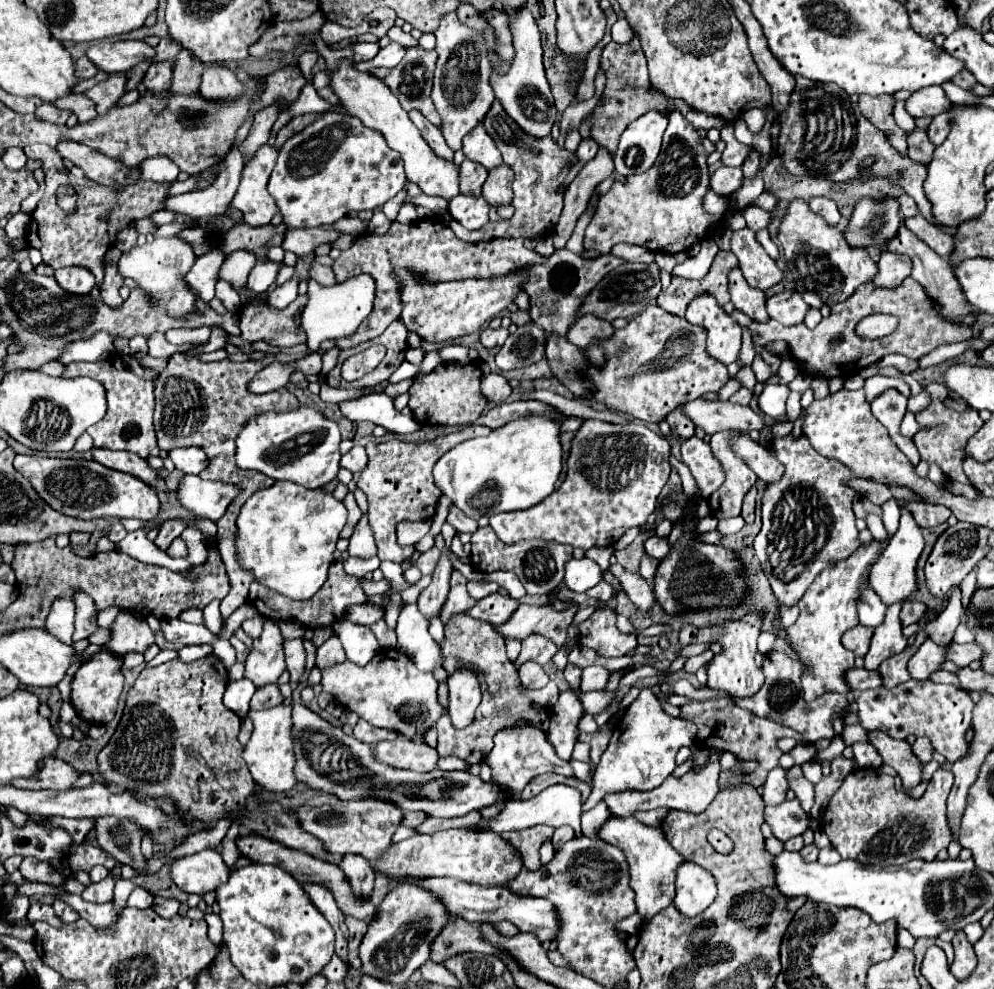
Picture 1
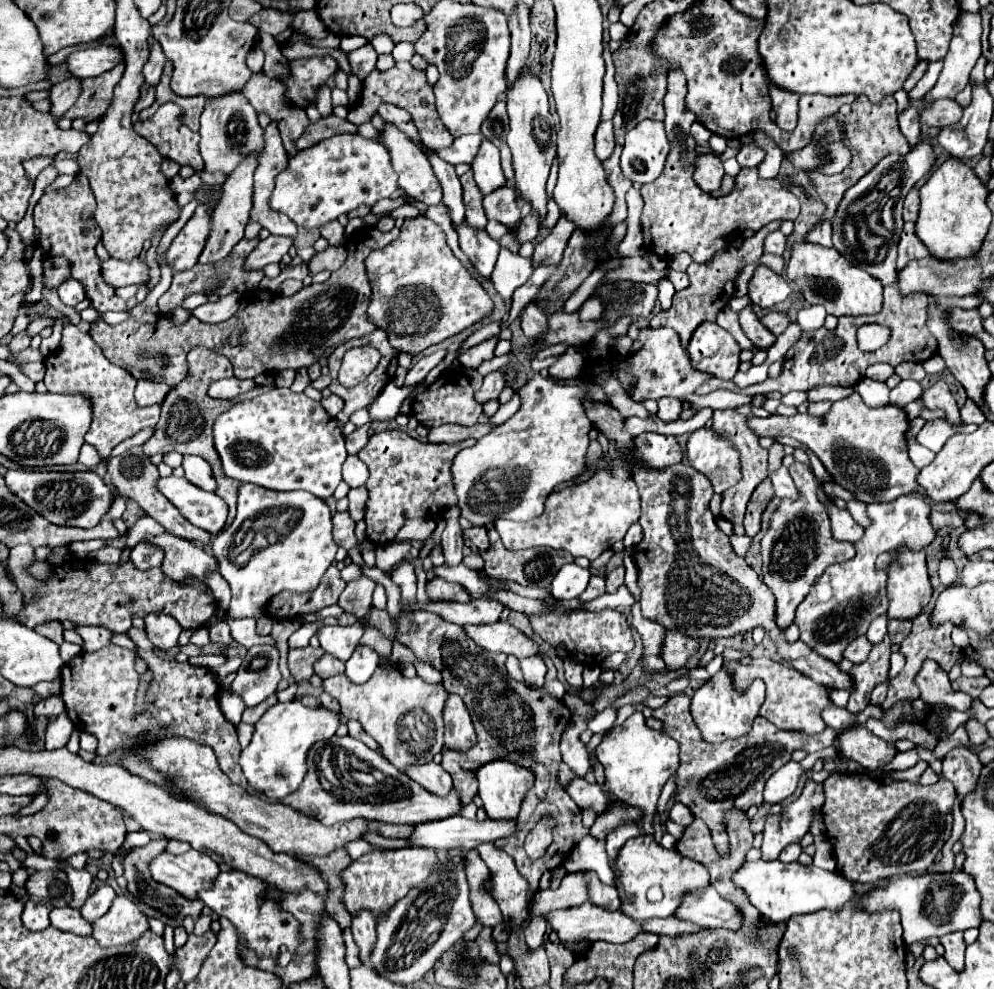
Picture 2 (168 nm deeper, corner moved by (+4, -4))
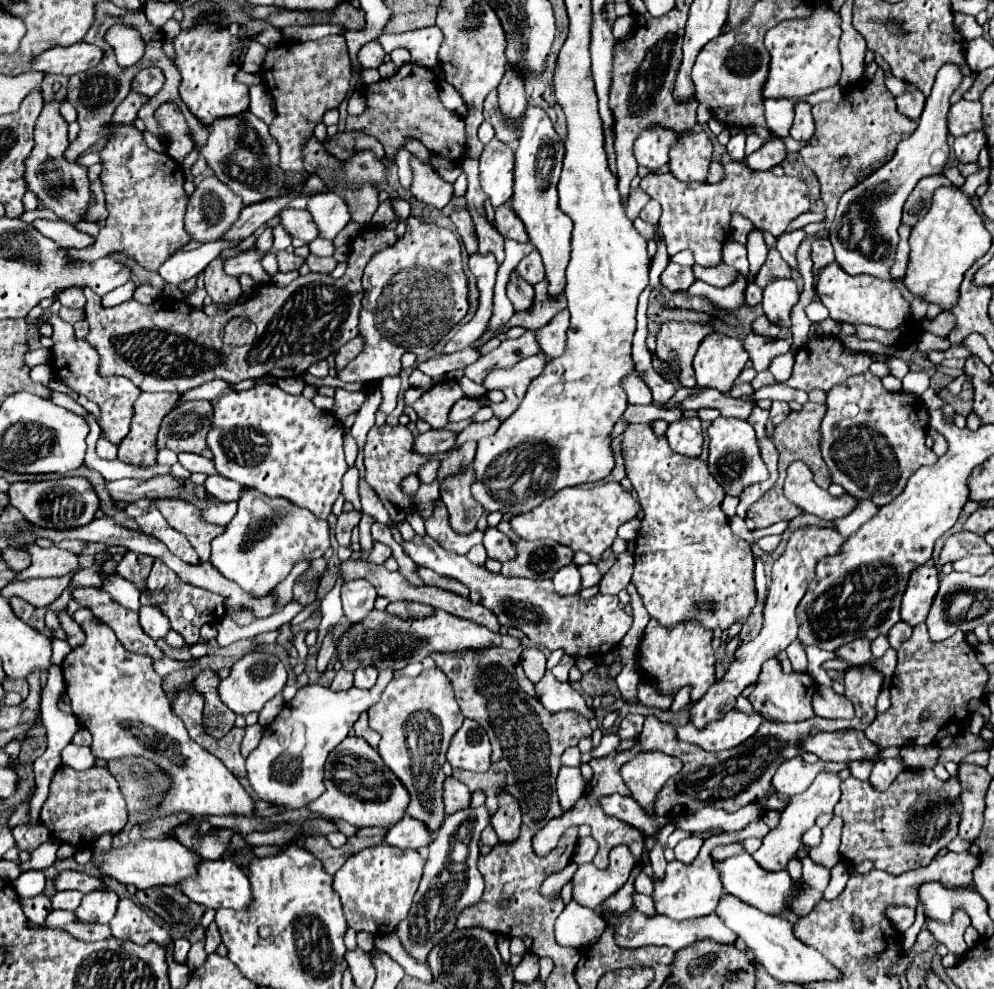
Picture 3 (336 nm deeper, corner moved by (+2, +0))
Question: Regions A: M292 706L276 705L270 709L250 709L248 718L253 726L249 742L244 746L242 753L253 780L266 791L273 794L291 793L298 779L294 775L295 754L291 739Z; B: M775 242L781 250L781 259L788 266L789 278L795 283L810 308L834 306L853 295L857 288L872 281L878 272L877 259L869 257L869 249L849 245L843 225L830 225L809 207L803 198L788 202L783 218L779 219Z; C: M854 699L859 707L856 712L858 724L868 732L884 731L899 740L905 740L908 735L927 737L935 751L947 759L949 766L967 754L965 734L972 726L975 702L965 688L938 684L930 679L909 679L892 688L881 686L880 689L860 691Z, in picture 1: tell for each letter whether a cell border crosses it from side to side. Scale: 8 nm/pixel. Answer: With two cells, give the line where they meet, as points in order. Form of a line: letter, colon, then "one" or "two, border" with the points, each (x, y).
A: one
B: one
C: one

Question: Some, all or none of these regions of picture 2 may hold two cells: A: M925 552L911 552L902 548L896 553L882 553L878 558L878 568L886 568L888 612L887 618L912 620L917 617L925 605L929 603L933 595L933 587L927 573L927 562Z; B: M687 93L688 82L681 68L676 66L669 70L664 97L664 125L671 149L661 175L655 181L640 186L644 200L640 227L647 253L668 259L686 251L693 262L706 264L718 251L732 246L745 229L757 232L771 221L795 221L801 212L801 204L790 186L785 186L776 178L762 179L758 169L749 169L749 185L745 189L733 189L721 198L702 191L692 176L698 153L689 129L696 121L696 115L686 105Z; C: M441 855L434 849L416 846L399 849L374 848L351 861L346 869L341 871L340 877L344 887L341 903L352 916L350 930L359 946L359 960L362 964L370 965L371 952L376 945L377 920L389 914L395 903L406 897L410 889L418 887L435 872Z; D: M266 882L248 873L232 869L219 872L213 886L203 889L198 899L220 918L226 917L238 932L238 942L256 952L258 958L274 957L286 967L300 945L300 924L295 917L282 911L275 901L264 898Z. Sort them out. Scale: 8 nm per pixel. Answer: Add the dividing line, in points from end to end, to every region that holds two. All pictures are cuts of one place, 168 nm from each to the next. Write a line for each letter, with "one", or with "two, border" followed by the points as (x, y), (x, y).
A: one
B: one
C: two, border (352, 916), (361, 909), (366, 909), (376, 921)
D: one

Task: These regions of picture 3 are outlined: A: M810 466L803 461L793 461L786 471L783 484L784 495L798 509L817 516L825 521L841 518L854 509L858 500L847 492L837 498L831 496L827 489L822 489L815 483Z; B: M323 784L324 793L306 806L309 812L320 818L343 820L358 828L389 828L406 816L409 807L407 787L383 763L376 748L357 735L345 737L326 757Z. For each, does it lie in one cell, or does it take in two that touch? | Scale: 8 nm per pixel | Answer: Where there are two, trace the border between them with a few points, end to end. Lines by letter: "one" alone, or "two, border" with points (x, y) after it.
A: one
B: one

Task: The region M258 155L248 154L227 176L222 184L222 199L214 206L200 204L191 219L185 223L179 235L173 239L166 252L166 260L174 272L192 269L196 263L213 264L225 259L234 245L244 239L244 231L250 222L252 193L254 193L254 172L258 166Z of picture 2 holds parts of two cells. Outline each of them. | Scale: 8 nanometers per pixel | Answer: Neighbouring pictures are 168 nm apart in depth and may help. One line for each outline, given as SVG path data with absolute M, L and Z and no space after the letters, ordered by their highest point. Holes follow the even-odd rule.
M248 154L243 157L236 166L235 171L227 176L227 180L222 184L222 199L214 205L212 210L211 232L200 254L198 262L201 264L213 264L225 259L233 250L234 245L244 239L244 231L247 223L250 222L252 211L252 193L254 193L254 172L258 166L258 155Z
M200 204L179 235L173 239L165 257L174 272L192 269L198 263L211 232L212 210L214 206Z

